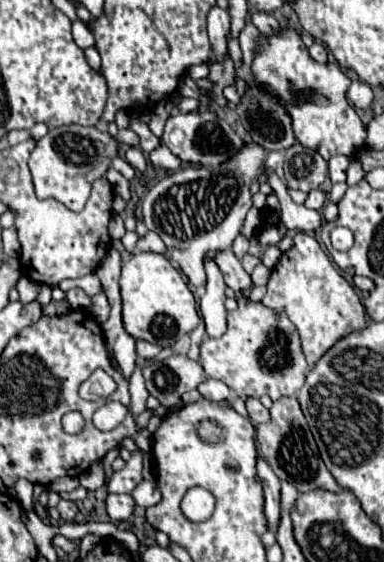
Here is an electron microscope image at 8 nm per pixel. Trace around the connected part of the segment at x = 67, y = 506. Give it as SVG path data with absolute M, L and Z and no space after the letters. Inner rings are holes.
M65 499L59 501L57 509L59 509L63 521L73 521L75 515L77 515L77 511L79 511L79 509L77 509L77 503L73 503L73 501L65 501Z

